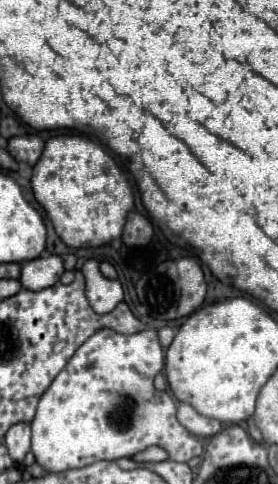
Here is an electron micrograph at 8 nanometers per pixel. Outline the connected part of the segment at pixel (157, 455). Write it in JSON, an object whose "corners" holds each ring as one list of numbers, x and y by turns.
{"corners":[[146,449,144,453,138,453,134,461,166,461,168,453,164,449]]}

